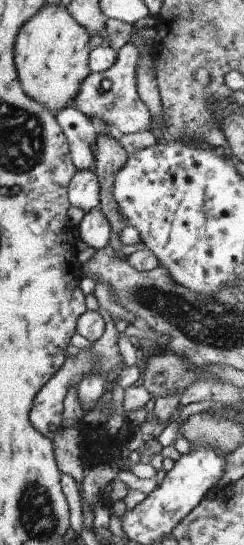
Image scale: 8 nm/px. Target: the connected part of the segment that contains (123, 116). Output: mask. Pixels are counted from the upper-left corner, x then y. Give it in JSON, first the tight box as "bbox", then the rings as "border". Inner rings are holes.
{"bbox":[70,41,151,132],"border":[[[128,41],[117,50],[114,64],[101,73],[88,73],[82,81],[78,94],[70,106],[82,111],[88,118],[104,121],[115,132],[140,132],[151,128],[148,108],[138,97],[135,87],[135,67],[138,60],[137,49]]]}

